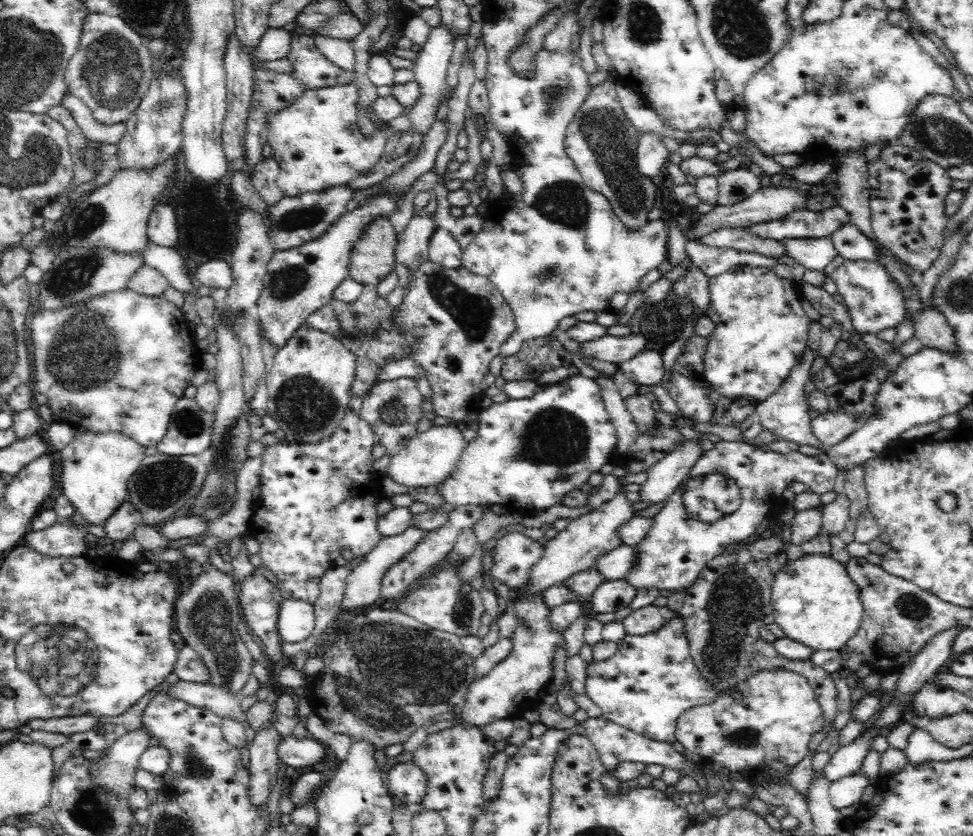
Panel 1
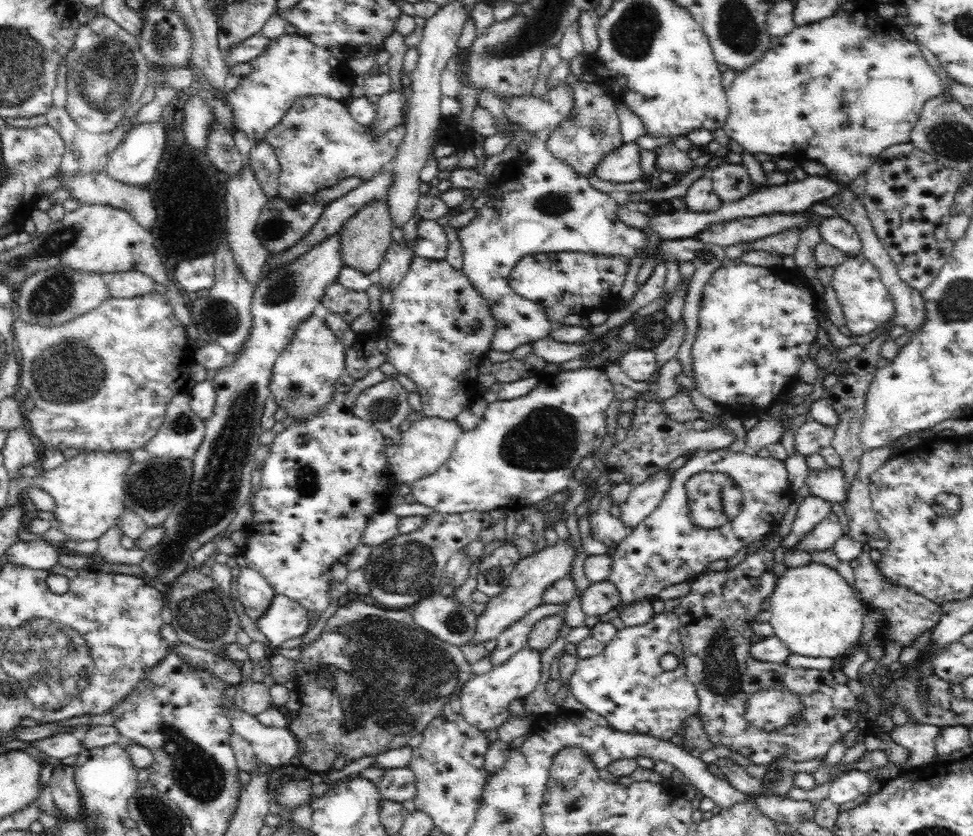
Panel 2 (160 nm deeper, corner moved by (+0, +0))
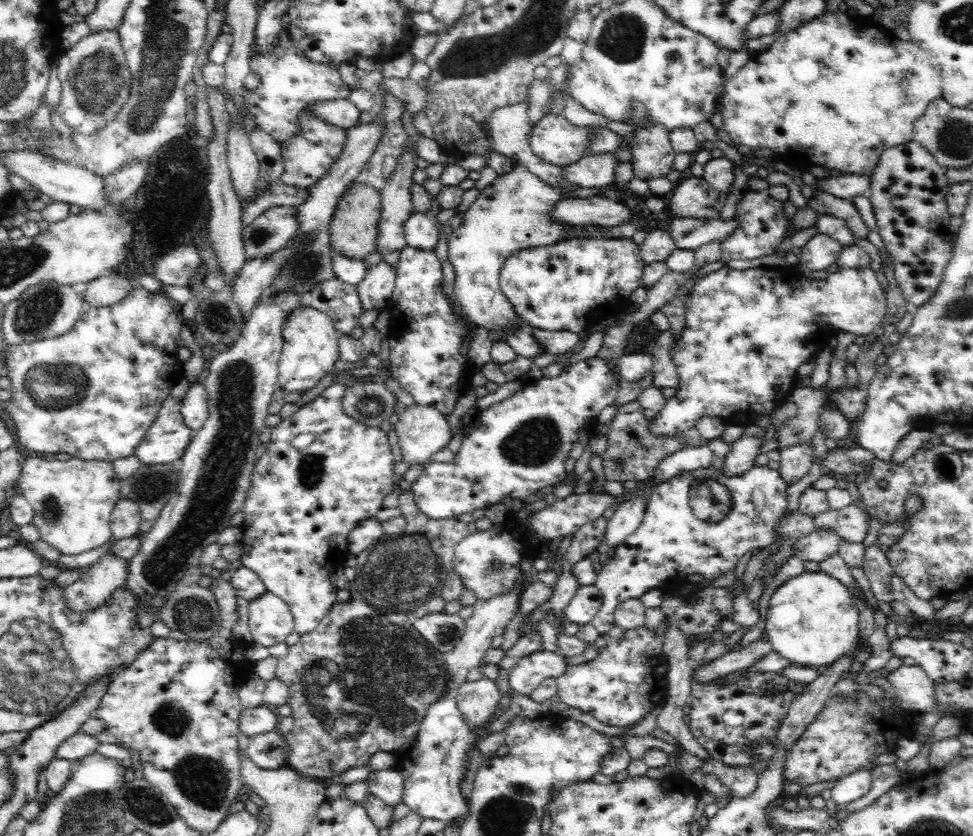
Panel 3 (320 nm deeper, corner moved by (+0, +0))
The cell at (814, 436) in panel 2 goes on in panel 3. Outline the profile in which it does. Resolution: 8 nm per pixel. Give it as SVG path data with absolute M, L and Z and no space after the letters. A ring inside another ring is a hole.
M811 443L789 446L779 452L779 467L776 469L786 486L802 480L812 466Z

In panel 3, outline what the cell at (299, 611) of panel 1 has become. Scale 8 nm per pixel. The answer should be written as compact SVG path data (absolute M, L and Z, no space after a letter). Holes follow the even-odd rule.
M266 591L248 602L248 626L252 643L270 648L293 632L294 617L282 599Z

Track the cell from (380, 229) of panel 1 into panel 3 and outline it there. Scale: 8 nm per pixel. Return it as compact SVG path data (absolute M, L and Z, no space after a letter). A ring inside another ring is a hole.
M352 180L346 184L342 196L338 196L336 209L332 214L329 226L331 250L334 255L343 254L354 260L363 259L366 254L374 250L376 244L376 224L381 214L381 196L379 190L369 184Z

